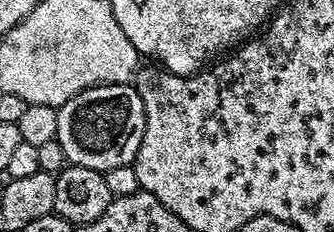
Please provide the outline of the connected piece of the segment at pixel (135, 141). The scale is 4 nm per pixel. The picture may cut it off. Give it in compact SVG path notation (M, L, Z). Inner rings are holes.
M102 83L99 87L89 87L80 93L76 93L68 100L63 107L58 108L58 144L64 149L67 160L73 166L87 167L88 169L96 169L97 171L106 172L108 169L120 169L120 165L131 165L134 162L136 153L140 149L140 141L144 141L144 125L146 118L144 117L144 101L140 101L140 93L130 83Z

